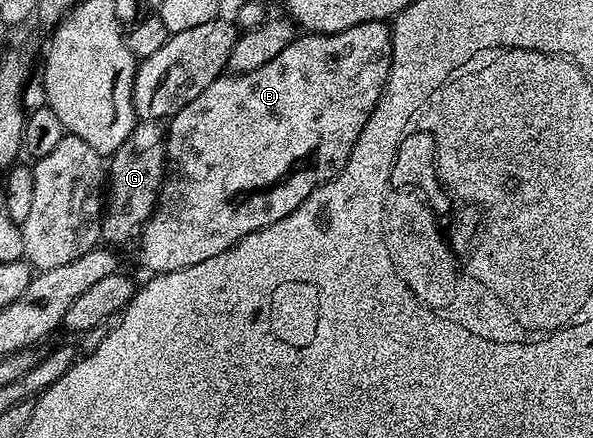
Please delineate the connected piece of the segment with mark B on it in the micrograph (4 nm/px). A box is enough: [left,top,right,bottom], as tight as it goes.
[137,22,393,274]

